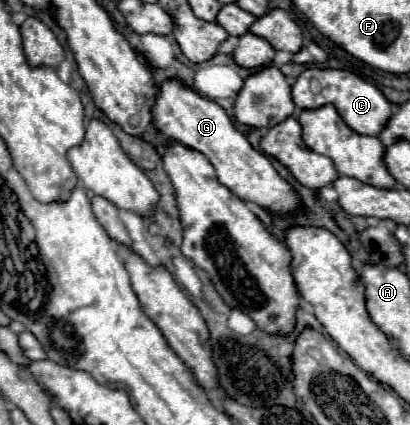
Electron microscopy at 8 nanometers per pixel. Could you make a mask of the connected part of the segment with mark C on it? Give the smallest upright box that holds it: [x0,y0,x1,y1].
[293,67,391,135]

